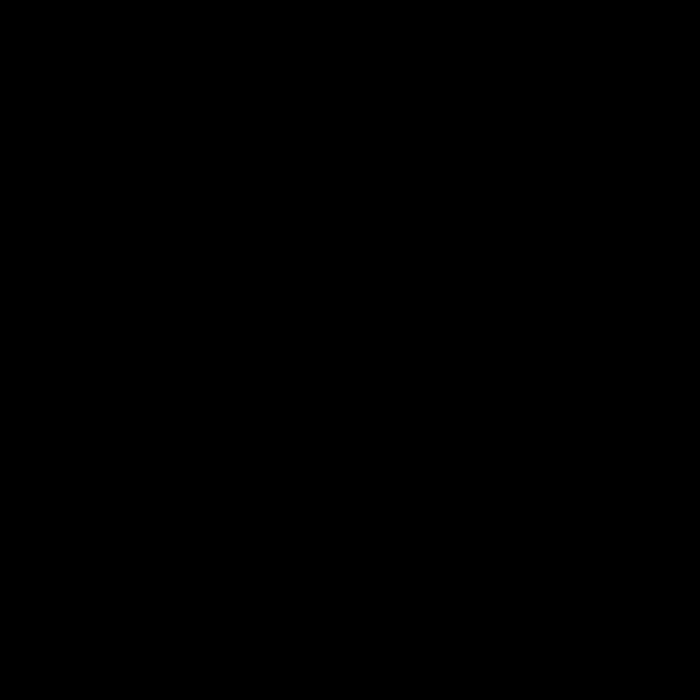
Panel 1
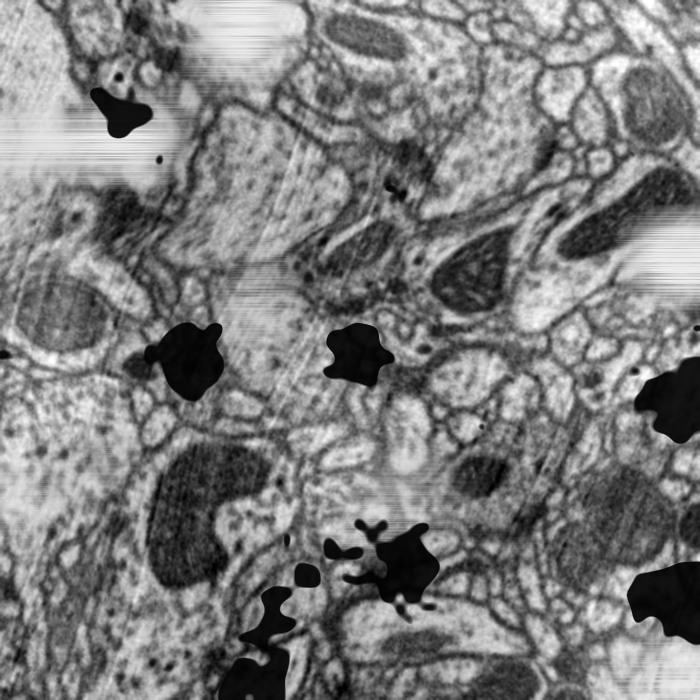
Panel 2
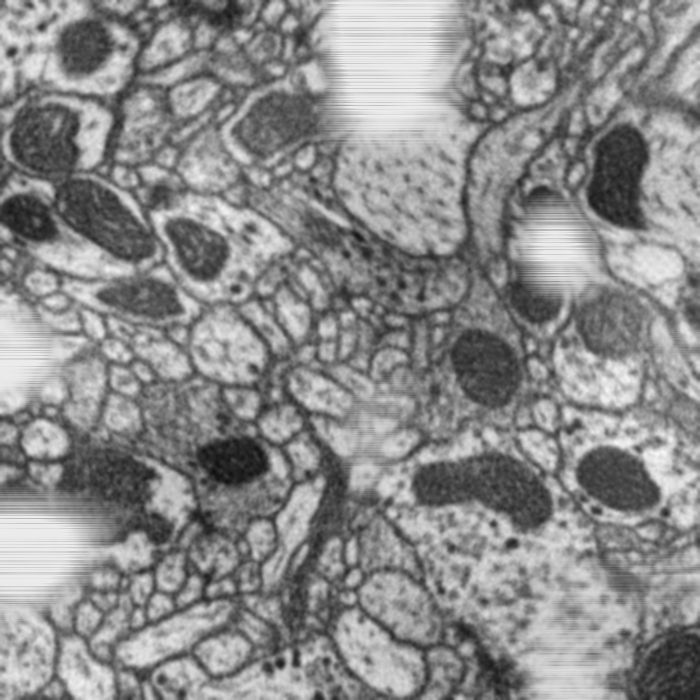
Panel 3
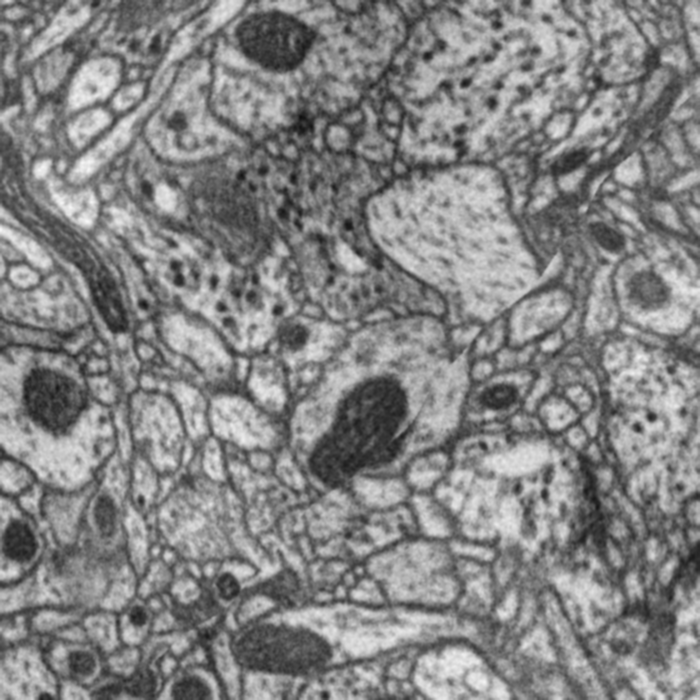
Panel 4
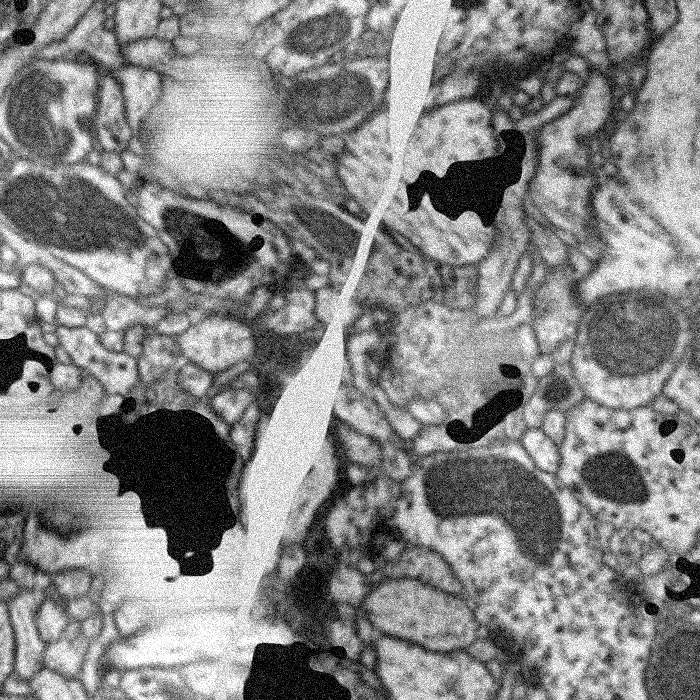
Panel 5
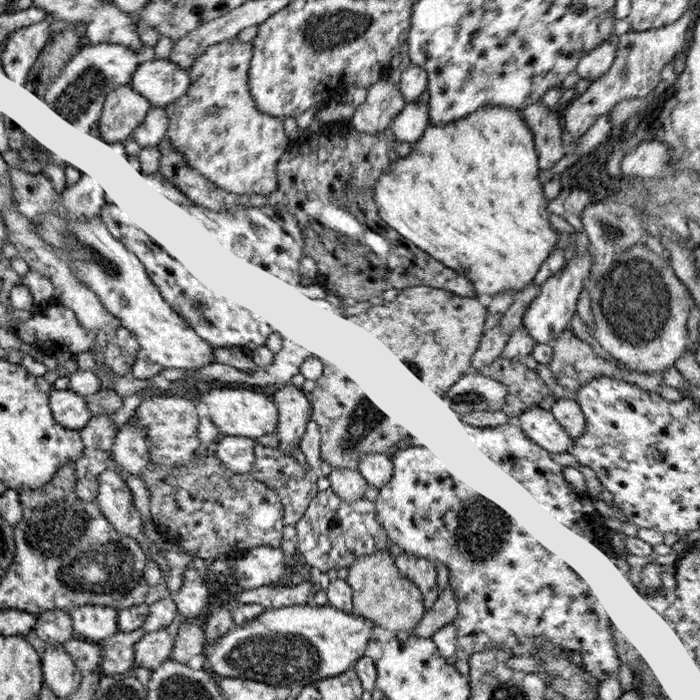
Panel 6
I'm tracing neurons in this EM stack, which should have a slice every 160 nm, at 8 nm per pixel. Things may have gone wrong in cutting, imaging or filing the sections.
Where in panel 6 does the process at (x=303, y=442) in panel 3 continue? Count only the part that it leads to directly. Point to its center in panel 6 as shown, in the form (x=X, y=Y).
(x=297, y=488)

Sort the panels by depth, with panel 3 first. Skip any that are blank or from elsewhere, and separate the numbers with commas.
3, 5, 2, 6, 4

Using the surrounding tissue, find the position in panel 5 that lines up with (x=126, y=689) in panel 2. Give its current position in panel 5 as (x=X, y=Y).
(x=590, y=654)

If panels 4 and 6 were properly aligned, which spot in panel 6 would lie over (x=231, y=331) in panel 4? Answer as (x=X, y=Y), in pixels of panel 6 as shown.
(x=226, y=341)

